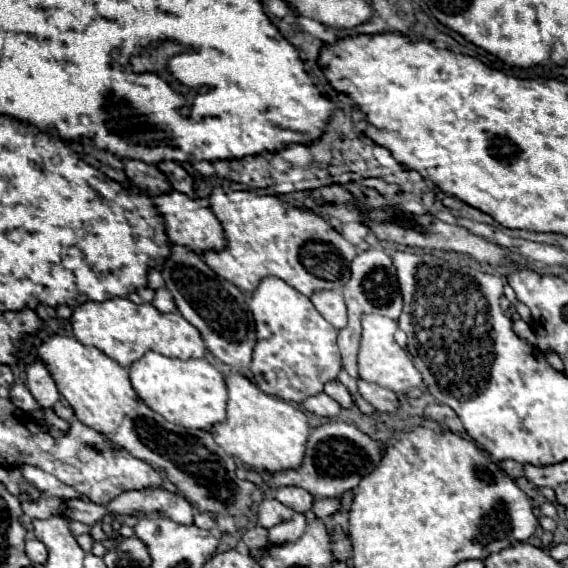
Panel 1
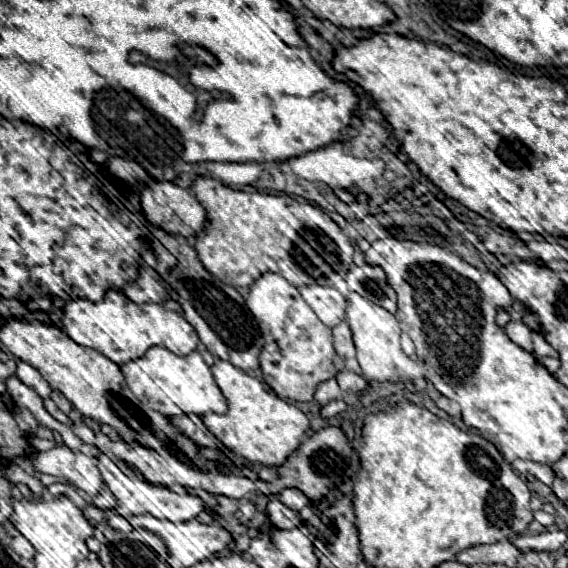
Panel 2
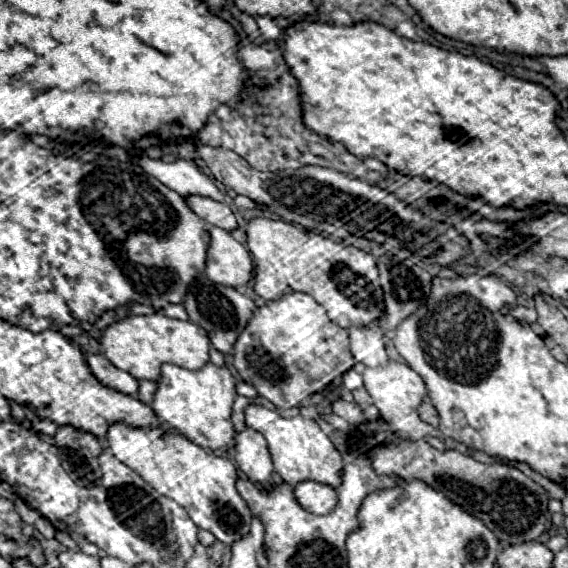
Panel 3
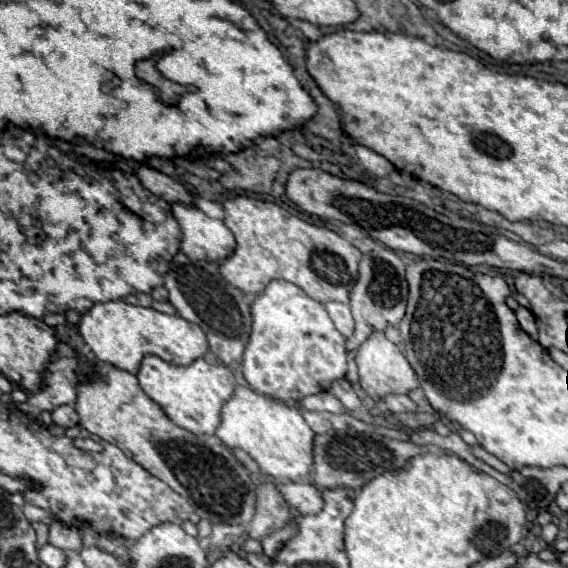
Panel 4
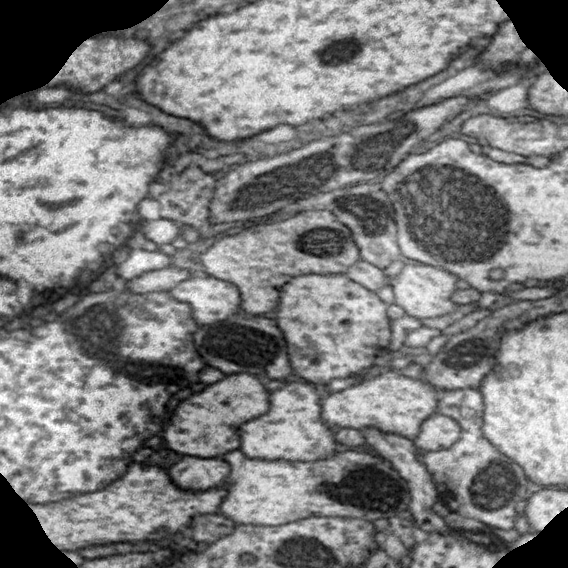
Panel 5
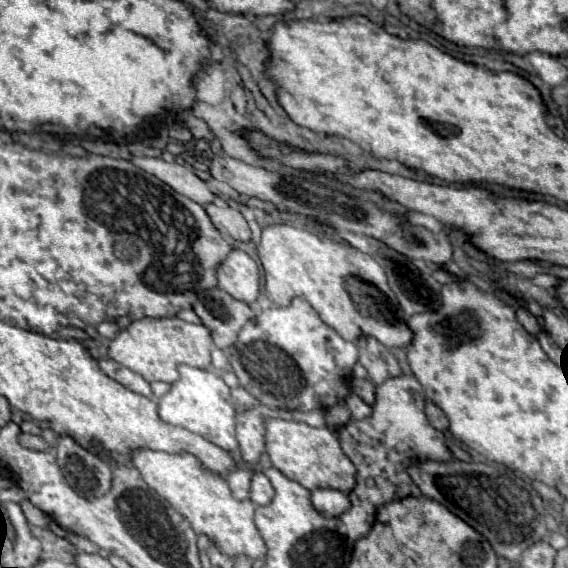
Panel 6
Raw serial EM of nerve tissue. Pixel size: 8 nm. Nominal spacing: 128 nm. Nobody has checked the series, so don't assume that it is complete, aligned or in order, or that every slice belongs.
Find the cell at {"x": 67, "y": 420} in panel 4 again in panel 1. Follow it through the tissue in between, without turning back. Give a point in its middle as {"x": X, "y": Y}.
{"x": 62, "y": 408}

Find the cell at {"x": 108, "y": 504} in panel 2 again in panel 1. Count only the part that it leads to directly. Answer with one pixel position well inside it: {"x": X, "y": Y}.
{"x": 48, "y": 485}

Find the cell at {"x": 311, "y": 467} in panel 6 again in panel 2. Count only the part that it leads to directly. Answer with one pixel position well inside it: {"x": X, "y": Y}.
{"x": 259, "y": 427}

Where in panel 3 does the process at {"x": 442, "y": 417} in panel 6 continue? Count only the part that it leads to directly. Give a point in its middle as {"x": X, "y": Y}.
{"x": 428, "y": 414}

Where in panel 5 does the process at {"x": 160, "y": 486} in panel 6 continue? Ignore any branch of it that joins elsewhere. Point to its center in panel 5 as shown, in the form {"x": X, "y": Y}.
{"x": 263, "y": 492}

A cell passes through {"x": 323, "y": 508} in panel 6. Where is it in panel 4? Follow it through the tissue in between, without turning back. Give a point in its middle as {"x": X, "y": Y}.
{"x": 301, "y": 496}

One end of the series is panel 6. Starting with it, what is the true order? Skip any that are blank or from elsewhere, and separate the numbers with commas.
6, 3, 5, 4, 1, 2

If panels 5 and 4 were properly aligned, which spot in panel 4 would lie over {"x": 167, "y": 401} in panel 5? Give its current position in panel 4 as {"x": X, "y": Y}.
{"x": 119, "y": 299}

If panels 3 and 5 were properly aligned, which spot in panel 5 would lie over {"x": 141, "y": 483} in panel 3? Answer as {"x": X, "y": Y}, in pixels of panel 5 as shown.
{"x": 302, "y": 528}

